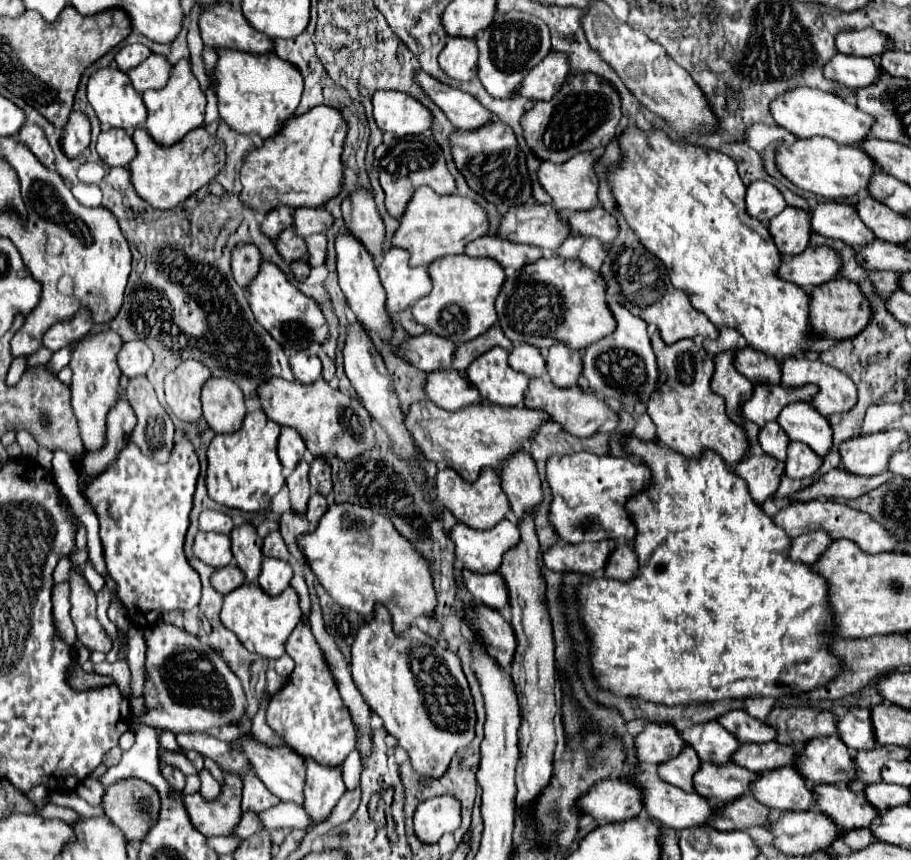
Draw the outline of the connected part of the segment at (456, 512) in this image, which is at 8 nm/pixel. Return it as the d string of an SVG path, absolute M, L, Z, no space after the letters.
M441 468L435 478L435 488L437 488L437 496L441 498L441 504L459 522L467 524L469 528L489 530L511 512L509 498L501 488L501 478L493 470L483 470L479 474L479 478L471 484L471 482L465 482L461 476L457 476L457 472L453 468Z

